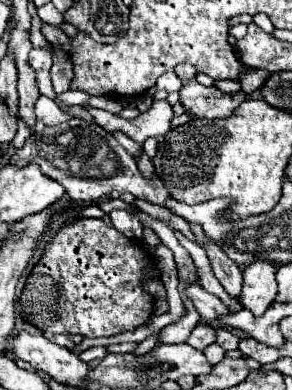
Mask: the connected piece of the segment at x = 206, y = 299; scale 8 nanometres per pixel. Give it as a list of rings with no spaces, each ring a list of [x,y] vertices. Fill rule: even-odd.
[[[191,284],[191,286],[187,288],[187,294],[189,294],[189,298],[195,302],[199,314],[201,314],[205,320],[215,322],[215,320],[219,320],[221,316],[231,314],[229,306],[225,306],[217,296],[205,292],[199,284]]]

